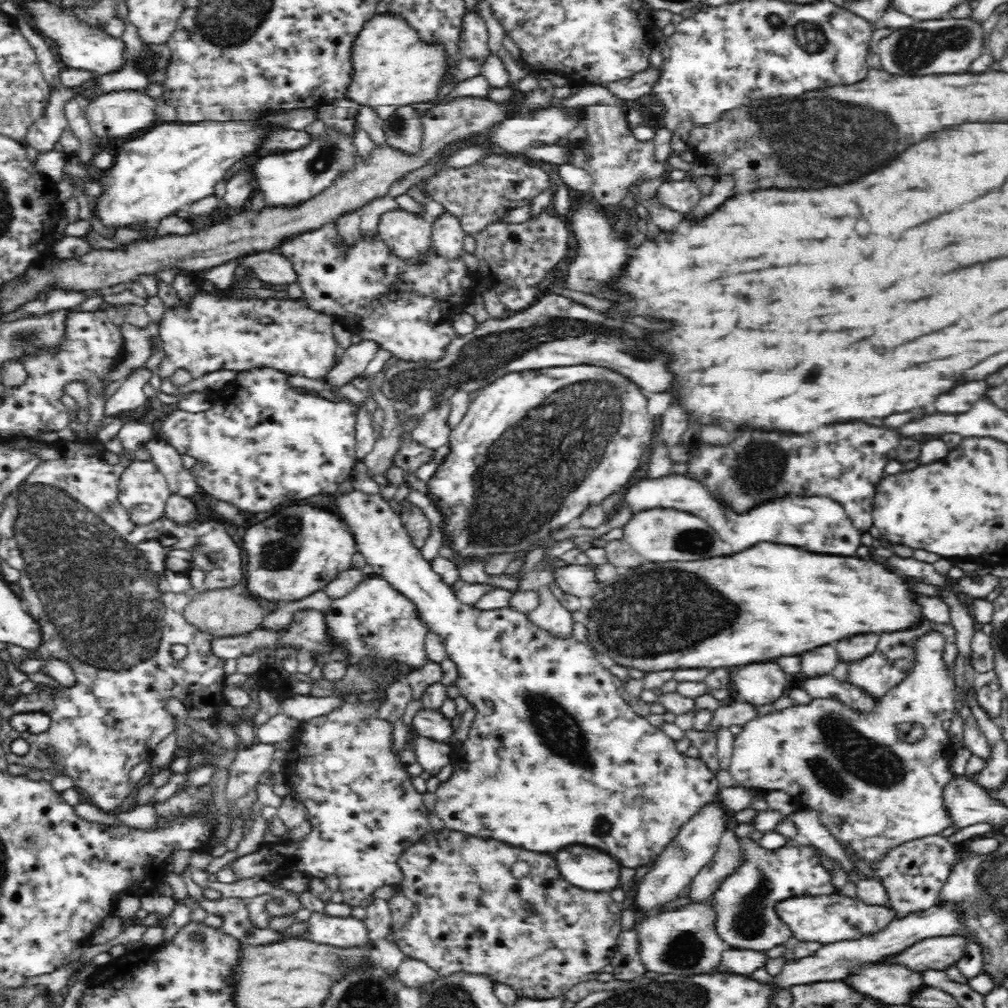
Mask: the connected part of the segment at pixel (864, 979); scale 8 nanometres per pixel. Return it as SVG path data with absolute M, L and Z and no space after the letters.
M893 955L876 962L858 963L848 970L845 982L857 992L885 1004L907 1004L910 994L924 986L921 972L894 961Z

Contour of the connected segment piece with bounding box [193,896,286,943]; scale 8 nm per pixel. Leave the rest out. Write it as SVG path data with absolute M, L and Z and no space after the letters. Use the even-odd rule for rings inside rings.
M222 897L221 899L195 900L206 912L222 917L220 932L228 934L244 943L269 943L276 939L283 939L286 933L278 933L270 928L257 928L248 917L245 899L238 897Z

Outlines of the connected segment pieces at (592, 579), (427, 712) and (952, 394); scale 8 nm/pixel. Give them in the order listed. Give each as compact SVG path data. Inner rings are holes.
M568 564L555 568L552 572L554 584L567 594L577 596L586 601L606 582L598 582L595 575L596 566L592 564Z
M424 706L415 707L412 724L420 736L434 740L447 741L454 732L439 709Z
M966 382L966 384L958 384L954 386L950 392L942 394L940 398L936 398L934 406L940 412L948 412L948 414L956 414L956 412L966 412L970 410L970 406L974 402L978 402L986 392L986 382Z

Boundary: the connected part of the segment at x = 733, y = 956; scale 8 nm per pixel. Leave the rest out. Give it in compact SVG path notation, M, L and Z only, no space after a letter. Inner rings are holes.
M730 947L723 950L716 973L751 975L754 970L761 968L768 960L763 951Z

